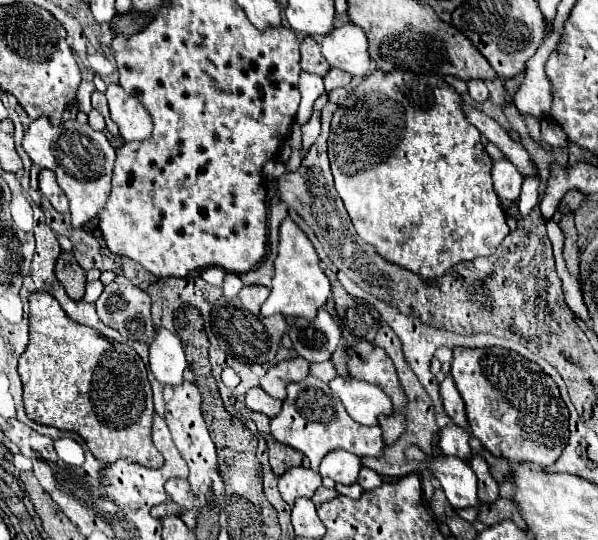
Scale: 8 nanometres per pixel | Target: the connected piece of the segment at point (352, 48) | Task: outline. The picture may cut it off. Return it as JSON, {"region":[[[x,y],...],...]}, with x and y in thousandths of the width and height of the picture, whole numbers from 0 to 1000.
{"region":[[[592,44],[559,52],[538,74],[538,100],[552,122],[569,126],[589,141],[619,137],[619,104],[612,85],[612,63]]]}

